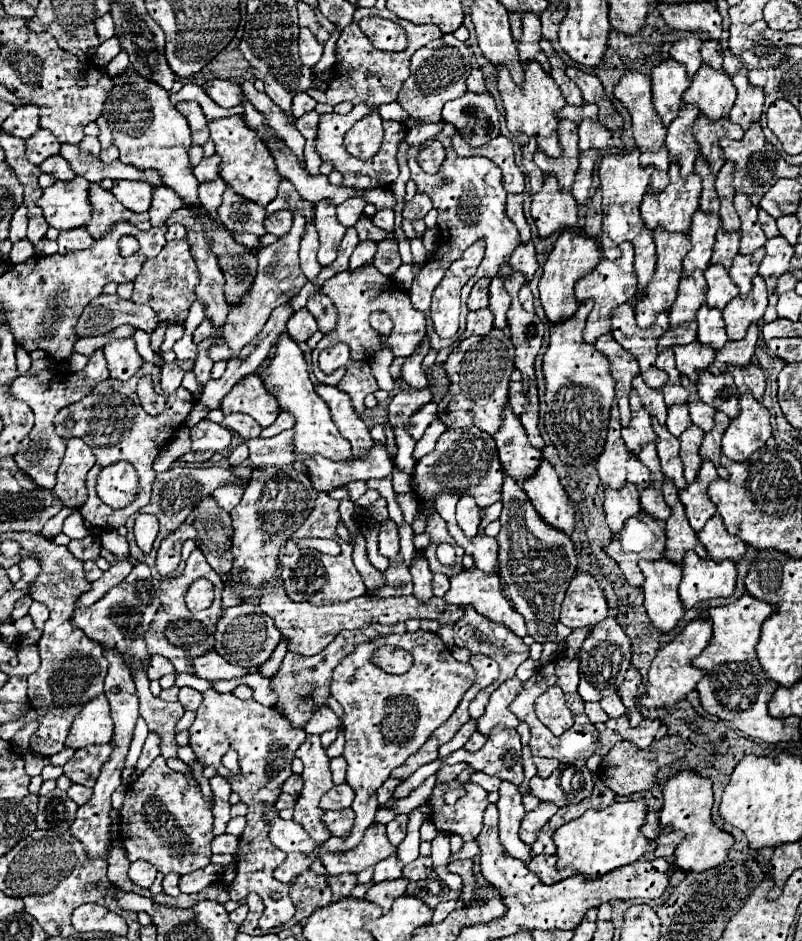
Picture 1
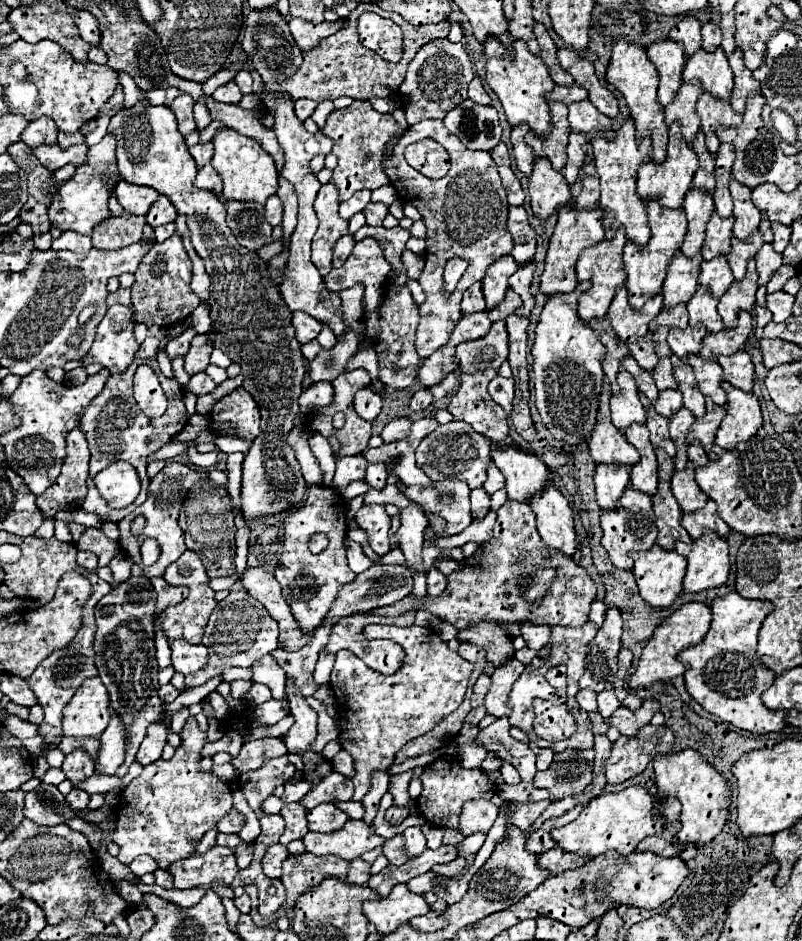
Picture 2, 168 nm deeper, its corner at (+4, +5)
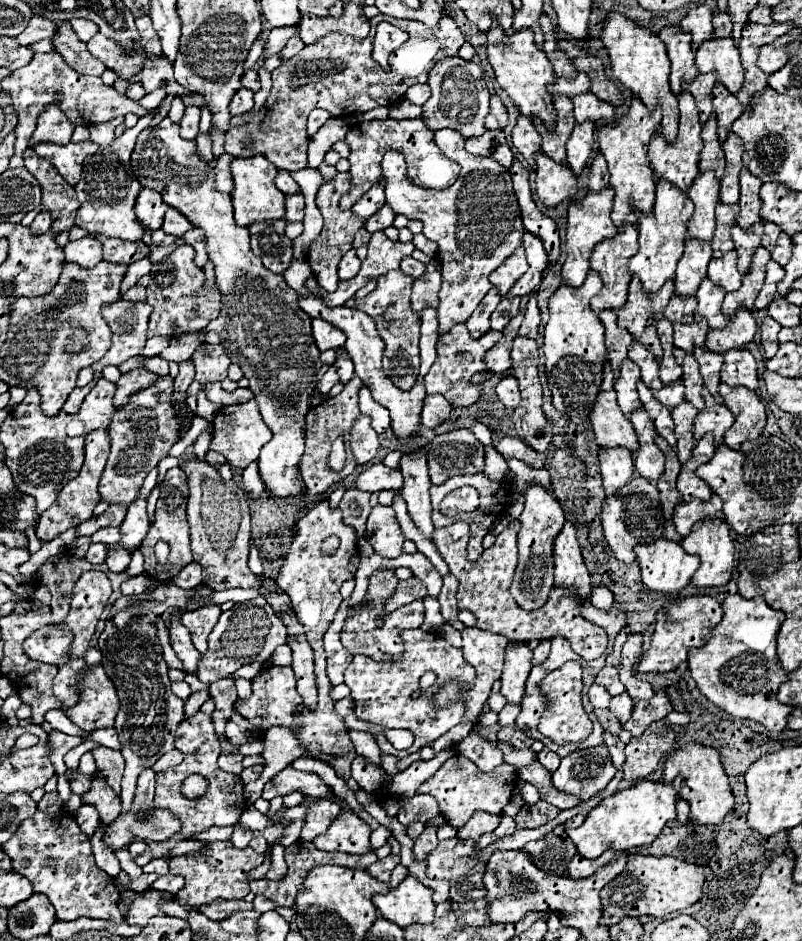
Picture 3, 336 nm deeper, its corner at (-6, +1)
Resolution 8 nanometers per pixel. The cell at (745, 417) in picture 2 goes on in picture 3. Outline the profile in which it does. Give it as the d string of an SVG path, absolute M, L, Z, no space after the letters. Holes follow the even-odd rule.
M722 382L718 386L718 390L720 390L720 396L724 398L724 404L732 410L732 414L736 418L734 424L726 430L724 442L730 448L740 450L740 444L744 440L758 438L762 428L766 426L764 404L756 396L756 392L748 390L748 388L732 388Z

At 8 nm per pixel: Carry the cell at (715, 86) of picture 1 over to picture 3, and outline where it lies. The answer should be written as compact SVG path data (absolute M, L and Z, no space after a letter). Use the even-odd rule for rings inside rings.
M732 36L710 38L710 40L702 42L702 46L696 50L696 66L702 74L716 70L718 80L732 94L736 94L742 88L744 68L742 68L740 52L738 52Z

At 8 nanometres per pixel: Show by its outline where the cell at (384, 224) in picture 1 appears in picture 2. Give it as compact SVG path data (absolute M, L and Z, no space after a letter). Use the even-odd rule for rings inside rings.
M370 202L370 204L364 208L364 214L366 214L366 224L368 224L368 226L382 226L384 216L388 214L388 206Z

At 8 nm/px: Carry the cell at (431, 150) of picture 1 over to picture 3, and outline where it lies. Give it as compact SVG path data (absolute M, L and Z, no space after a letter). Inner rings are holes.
M422 116L418 118L408 118L408 120L372 120L372 122L362 122L350 130L346 136L346 144L350 146L350 174L352 174L352 188L348 194L342 196L340 208L350 210L360 196L370 190L378 180L380 180L380 162L388 150L400 150L406 158L406 178L412 184L418 184L422 188L446 188L458 178L458 164L442 154L442 150L434 144L434 132L422 122Z

